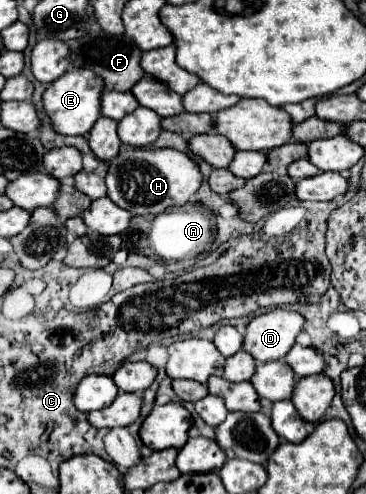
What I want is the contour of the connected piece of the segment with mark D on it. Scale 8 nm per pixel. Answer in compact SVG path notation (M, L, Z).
M272 309L248 323L242 349L256 361L282 359L292 349L296 335L302 331L302 325L304 319L300 313Z

